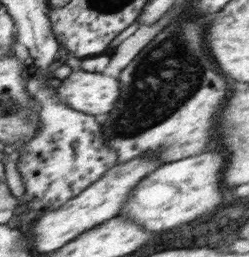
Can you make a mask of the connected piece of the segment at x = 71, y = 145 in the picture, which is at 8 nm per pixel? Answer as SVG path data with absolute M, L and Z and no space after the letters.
M42 87L38 99L44 103L41 129L24 146L24 154L16 155L17 164L25 184L23 199L28 202L28 207L43 211L56 210L64 207L118 166L121 163L120 153L106 147L106 141L100 133L100 121L94 115L86 115L60 103L56 91L50 87Z

